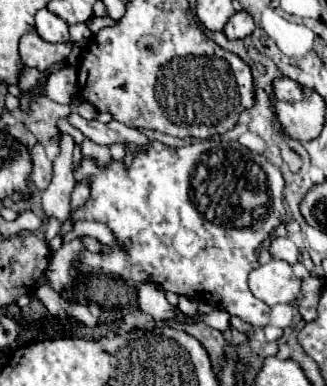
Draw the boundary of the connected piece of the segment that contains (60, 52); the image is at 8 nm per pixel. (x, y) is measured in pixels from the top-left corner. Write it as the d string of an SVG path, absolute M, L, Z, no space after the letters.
M36 31L26 33L20 41L20 57L26 67L48 71L54 65L68 65L72 45L66 43L46 43L42 41Z

